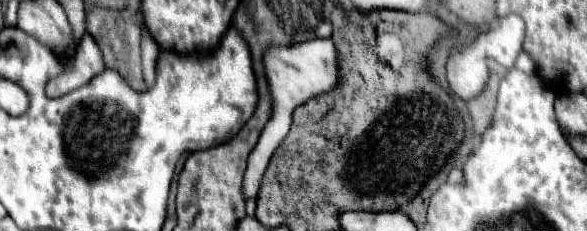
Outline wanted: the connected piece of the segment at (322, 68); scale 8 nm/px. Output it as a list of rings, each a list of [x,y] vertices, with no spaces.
[[[313,39],[313,41],[291,45],[291,47],[271,47],[265,53],[265,69],[267,69],[267,81],[269,81],[269,89],[273,97],[273,115],[269,123],[265,125],[257,147],[249,155],[249,165],[247,165],[245,181],[243,181],[245,197],[257,197],[261,177],[269,165],[269,159],[273,157],[275,149],[281,145],[281,141],[289,133],[293,111],[299,105],[307,103],[309,99],[315,99],[319,95],[325,95],[327,91],[333,91],[339,81],[337,51],[331,39]]]

